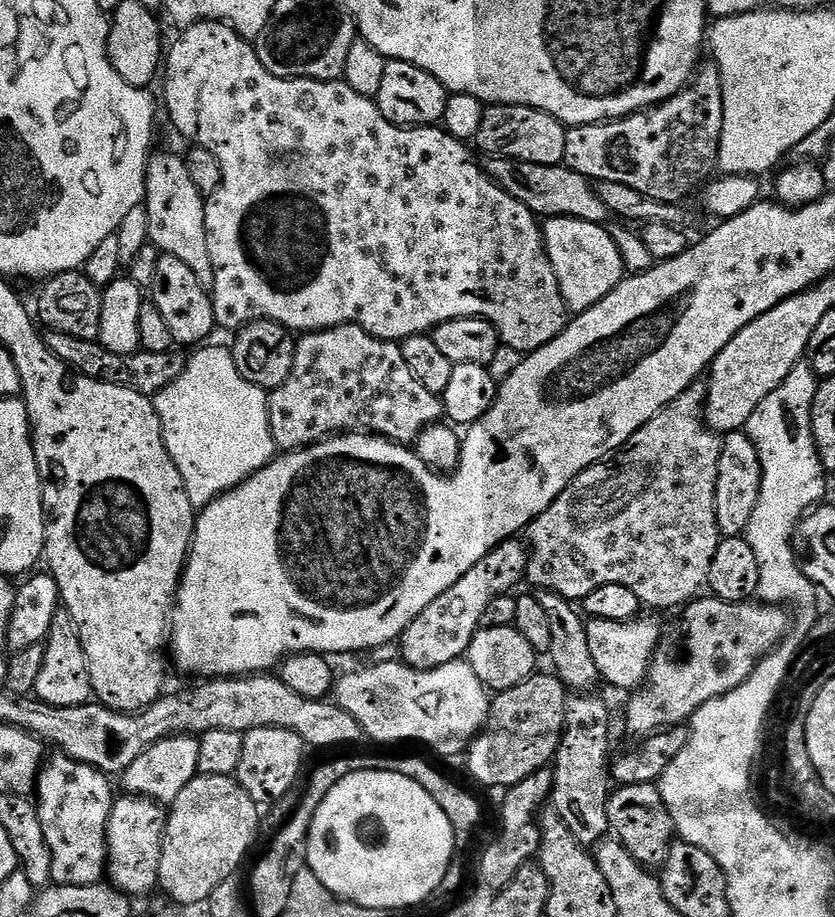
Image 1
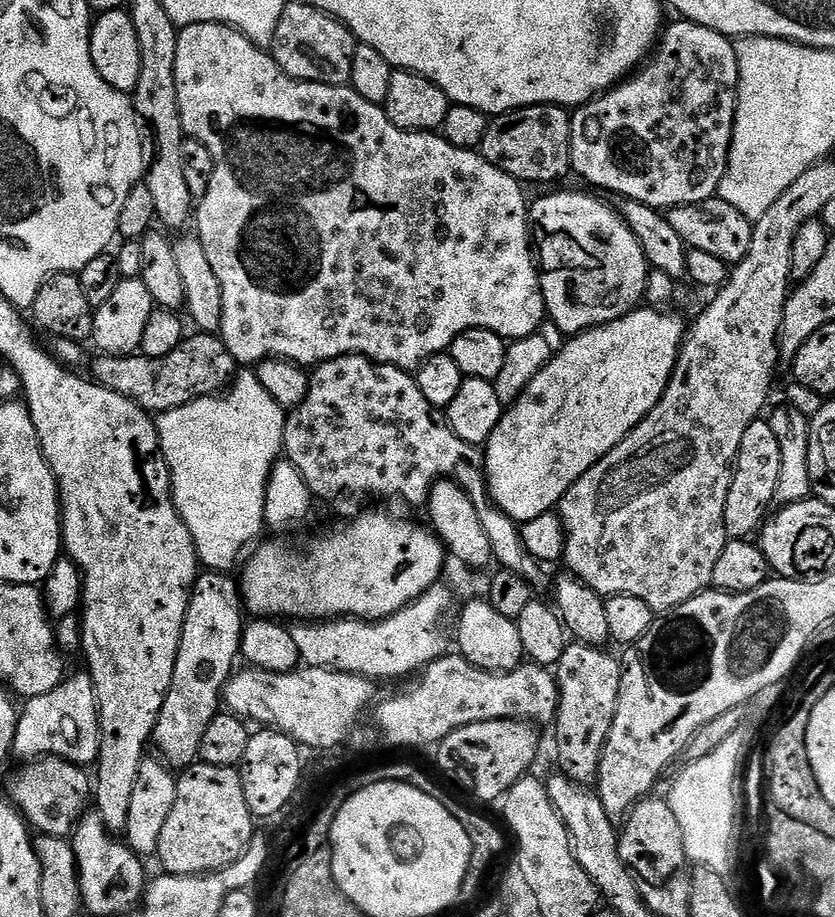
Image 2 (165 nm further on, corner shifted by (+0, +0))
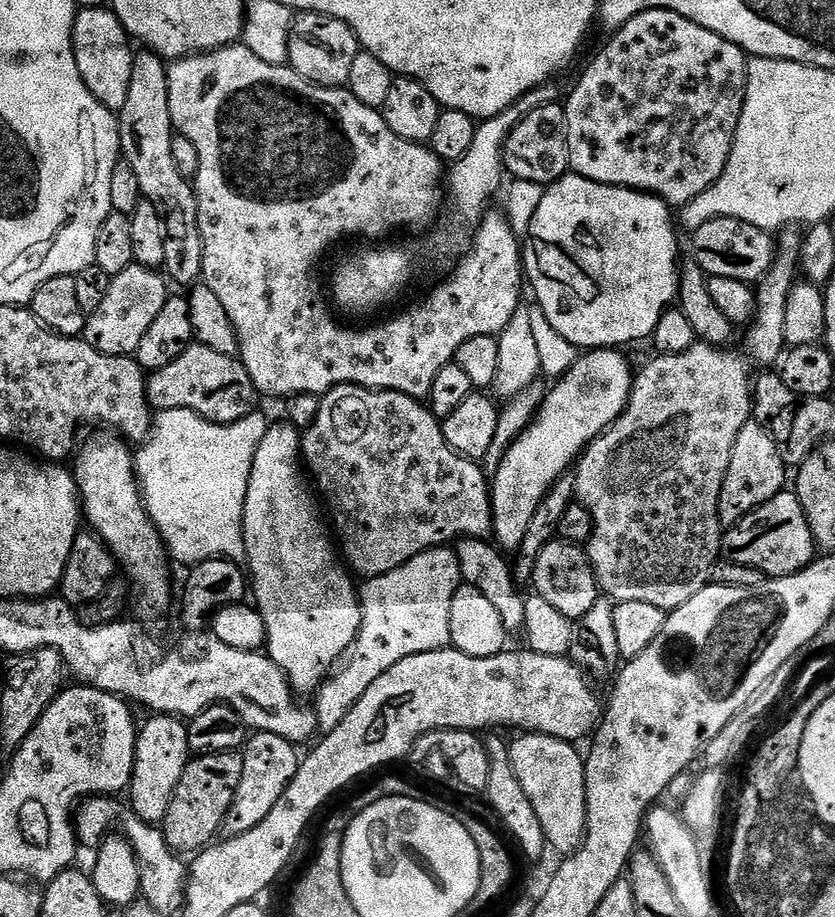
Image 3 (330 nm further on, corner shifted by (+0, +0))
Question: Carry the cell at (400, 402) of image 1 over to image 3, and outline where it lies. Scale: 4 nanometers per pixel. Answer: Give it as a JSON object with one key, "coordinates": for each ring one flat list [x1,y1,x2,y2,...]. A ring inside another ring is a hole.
{"coordinates":[[357,384,334,386,320,397,318,418,314,418,314,422,309,428,303,429,300,451,302,453,303,463,306,465,310,476,310,471,312,471,313,477,311,476,311,479,314,481,314,484,314,479,316,479,317,485,315,484,315,487,318,489,318,492,318,487,320,487,321,493,319,492,319,495,321,497,324,495,328,499,328,508,332,511,333,521,331,520,331,523,334,525,334,532,338,537,339,551,342,553,347,567,357,577,359,577,358,575,360,575,360,578,367,578,369,576,390,574,390,570,398,570,398,566,410,562,410,558,414,558,431,548,451,545,457,538,488,540,493,535,492,490,489,476,485,474,483,467,477,461,468,460,462,454,458,454,452,449,450,442,446,442,446,434,444,433,442,421,432,413,427,403,421,402,417,397,407,396,401,392,387,392,386,390,378,390,377,388,363,388]]}

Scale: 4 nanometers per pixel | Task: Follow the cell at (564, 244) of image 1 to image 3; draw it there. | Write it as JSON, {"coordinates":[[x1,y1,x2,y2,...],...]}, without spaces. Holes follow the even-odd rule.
{"coordinates":[[569,174,554,184,549,184,544,189,542,202,530,222,528,231,522,240,522,259,524,274,530,285,530,292,536,295,535,303,546,314,550,326,566,338,577,350,595,350,598,348,619,349,620,344,632,344,635,340,647,341,652,331,658,326,658,318,667,308,677,303,680,291,680,270,682,255,680,256,680,240,676,237,677,221,674,219,673,209,659,196,651,192,635,192,633,188,615,188,613,184,599,184,575,174]]}

